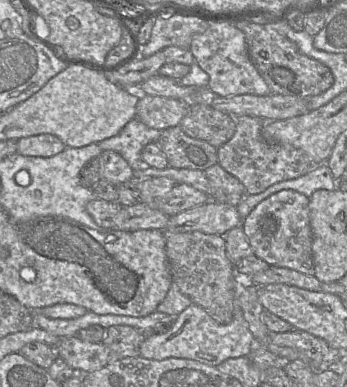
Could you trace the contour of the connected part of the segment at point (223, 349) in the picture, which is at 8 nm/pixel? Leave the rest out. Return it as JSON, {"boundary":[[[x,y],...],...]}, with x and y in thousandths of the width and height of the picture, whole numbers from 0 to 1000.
{"boundary":[[[674,770],[674,817],[654,840],[637,840],[571,788],[550,786],[504,822],[493,848],[470,863],[424,860],[403,891],[403,920],[421,928],[473,930],[522,925],[625,948],[654,928],[715,920],[732,899],[732,871]]]}

